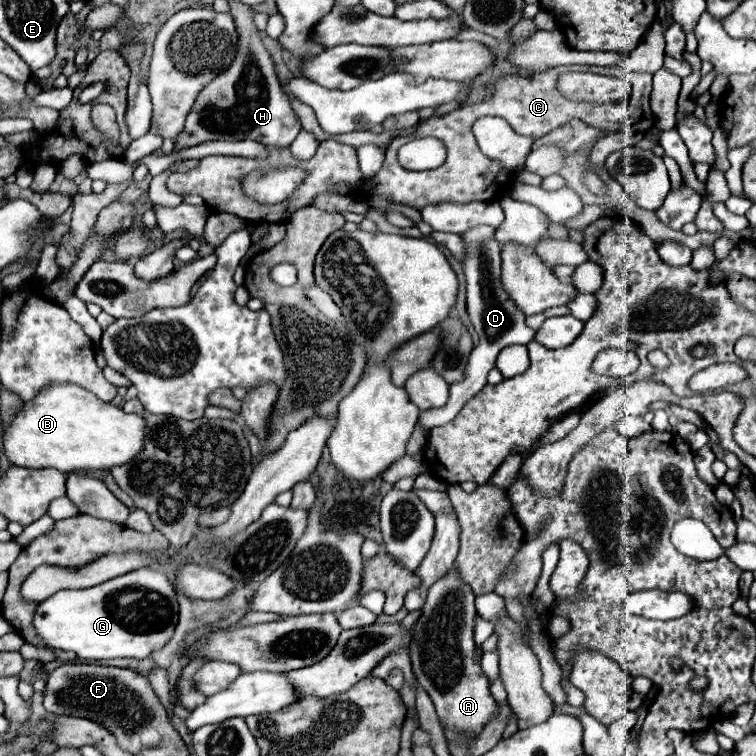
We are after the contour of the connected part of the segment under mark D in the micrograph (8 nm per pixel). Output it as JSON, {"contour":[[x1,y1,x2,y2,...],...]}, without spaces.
{"contour":[[478,225,460,235,466,245,466,259,464,259,462,267,464,267,464,275,468,281,468,315,470,315,470,321,472,321,476,333,480,335,480,343,478,343,478,347,474,347,474,351,468,359,466,377,460,383,450,387,448,403,440,409,428,409,428,411,420,413,418,425,424,427,426,431,430,431,438,425,450,423,456,417,456,413,462,409,462,405,486,385,486,375,496,365,496,357,504,347,528,345,528,341,534,339,534,331,530,327,526,327,526,323,524,323,524,313,516,307,516,303,512,303,510,295,502,287,500,243,494,239,494,233,496,233,494,227]]}

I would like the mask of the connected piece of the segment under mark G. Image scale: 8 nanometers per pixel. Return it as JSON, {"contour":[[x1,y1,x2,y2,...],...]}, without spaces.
{"contour":[[142,567,126,575,104,581,88,589,62,589,50,595,38,605,34,625,42,641,52,649,64,649,76,653,84,661,116,659,116,657,136,657,144,659,152,651,162,649,174,635,178,625,178,601,176,591,168,577,152,567]]}

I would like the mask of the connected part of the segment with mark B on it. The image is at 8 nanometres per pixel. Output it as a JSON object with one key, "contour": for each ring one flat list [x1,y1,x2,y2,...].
{"contour":[[50,385,20,411,20,417,4,433,8,459,18,467,58,469,64,473,104,471,130,463,144,449,146,421,136,413,124,413,112,403,100,401,76,385]]}

